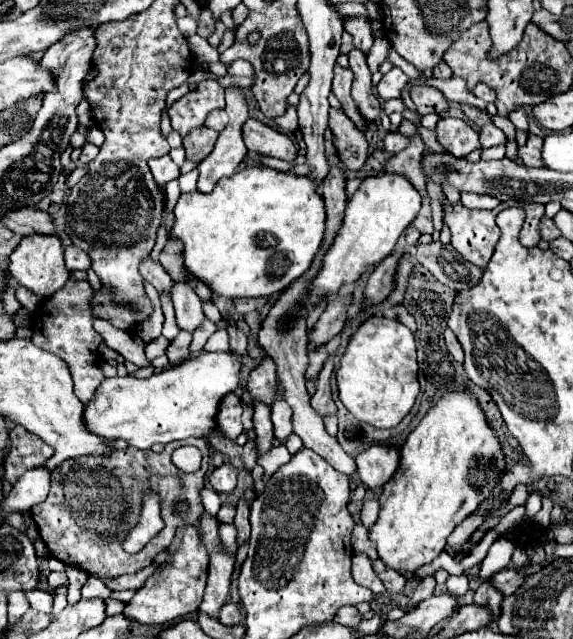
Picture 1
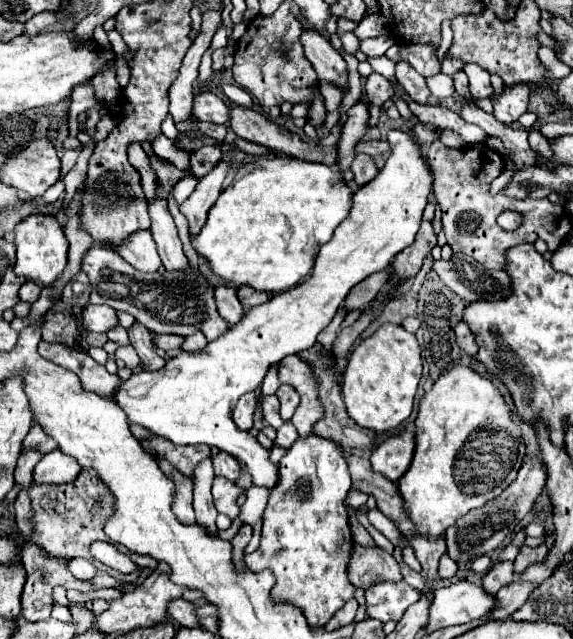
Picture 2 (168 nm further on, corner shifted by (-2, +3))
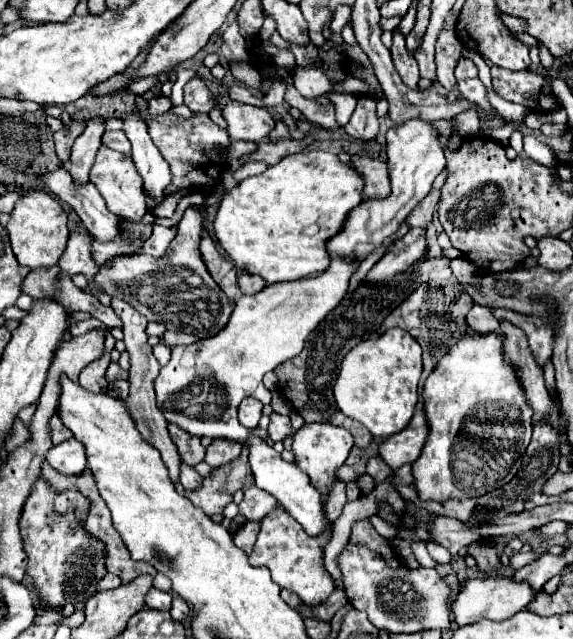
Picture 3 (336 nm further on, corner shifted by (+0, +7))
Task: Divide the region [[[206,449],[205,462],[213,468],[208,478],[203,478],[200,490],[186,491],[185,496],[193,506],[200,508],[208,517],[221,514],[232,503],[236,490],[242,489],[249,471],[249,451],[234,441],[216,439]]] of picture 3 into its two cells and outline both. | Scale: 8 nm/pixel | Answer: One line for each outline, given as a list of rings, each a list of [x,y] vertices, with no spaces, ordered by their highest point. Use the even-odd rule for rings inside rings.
[[[216,439],[206,449],[205,462],[216,469],[221,466],[232,463],[243,450],[243,445],[237,444],[234,441],[225,441],[224,439]]]
[[[243,448],[236,460],[220,468],[213,469],[208,478],[203,478],[200,490],[186,491],[186,498],[188,498],[189,502],[192,502],[193,506],[202,509],[208,517],[223,513],[224,508],[233,502],[232,496],[234,496],[236,490],[240,490],[244,486],[246,477],[250,473],[248,460],[249,451]]]

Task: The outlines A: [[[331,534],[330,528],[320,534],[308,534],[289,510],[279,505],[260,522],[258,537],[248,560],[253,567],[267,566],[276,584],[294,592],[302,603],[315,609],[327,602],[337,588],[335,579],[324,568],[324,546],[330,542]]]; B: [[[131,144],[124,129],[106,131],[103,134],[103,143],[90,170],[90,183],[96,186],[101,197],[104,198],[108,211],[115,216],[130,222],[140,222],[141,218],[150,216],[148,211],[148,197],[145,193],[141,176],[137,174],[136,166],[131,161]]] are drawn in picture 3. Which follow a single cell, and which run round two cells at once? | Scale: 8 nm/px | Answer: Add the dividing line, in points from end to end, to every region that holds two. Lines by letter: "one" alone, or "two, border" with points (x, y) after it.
A: one
B: two, border (103, 142), (108, 147), (120, 151), (130, 159)

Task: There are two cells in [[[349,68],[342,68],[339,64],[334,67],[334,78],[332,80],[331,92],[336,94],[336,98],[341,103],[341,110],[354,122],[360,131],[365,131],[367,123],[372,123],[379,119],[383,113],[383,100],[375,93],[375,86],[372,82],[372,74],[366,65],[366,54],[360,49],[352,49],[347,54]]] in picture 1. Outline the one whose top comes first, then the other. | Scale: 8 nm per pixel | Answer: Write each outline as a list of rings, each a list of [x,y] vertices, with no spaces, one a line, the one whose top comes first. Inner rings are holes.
[[[352,49],[347,54],[349,69],[354,73],[354,82],[351,94],[358,112],[366,123],[372,123],[379,119],[383,113],[383,100],[375,93],[375,86],[372,82],[372,74],[366,65],[366,54],[360,49]]]
[[[339,64],[334,67],[334,78],[332,80],[331,92],[336,94],[336,98],[341,103],[341,110],[354,122],[360,131],[365,131],[367,123],[362,119],[353,101],[351,89],[354,82],[354,73],[349,68],[342,68]]]

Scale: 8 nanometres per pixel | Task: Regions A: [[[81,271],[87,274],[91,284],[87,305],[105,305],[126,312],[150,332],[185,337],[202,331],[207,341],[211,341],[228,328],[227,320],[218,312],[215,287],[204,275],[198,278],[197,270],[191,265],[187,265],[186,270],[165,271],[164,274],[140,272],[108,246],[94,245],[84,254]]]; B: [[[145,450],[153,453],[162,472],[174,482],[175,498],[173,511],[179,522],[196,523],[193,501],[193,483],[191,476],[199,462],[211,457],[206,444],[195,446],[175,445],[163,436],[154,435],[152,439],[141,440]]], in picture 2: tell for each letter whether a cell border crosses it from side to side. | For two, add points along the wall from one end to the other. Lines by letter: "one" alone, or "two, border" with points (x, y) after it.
A: one
B: two, border (153, 453), (156, 452), (163, 456), (181, 473), (190, 477)

